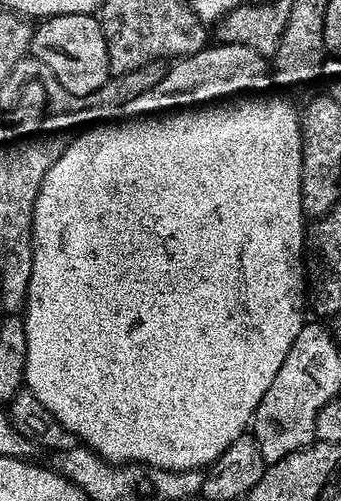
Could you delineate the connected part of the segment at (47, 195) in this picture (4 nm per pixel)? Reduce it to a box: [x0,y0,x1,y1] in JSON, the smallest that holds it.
[24,44,308,472]

